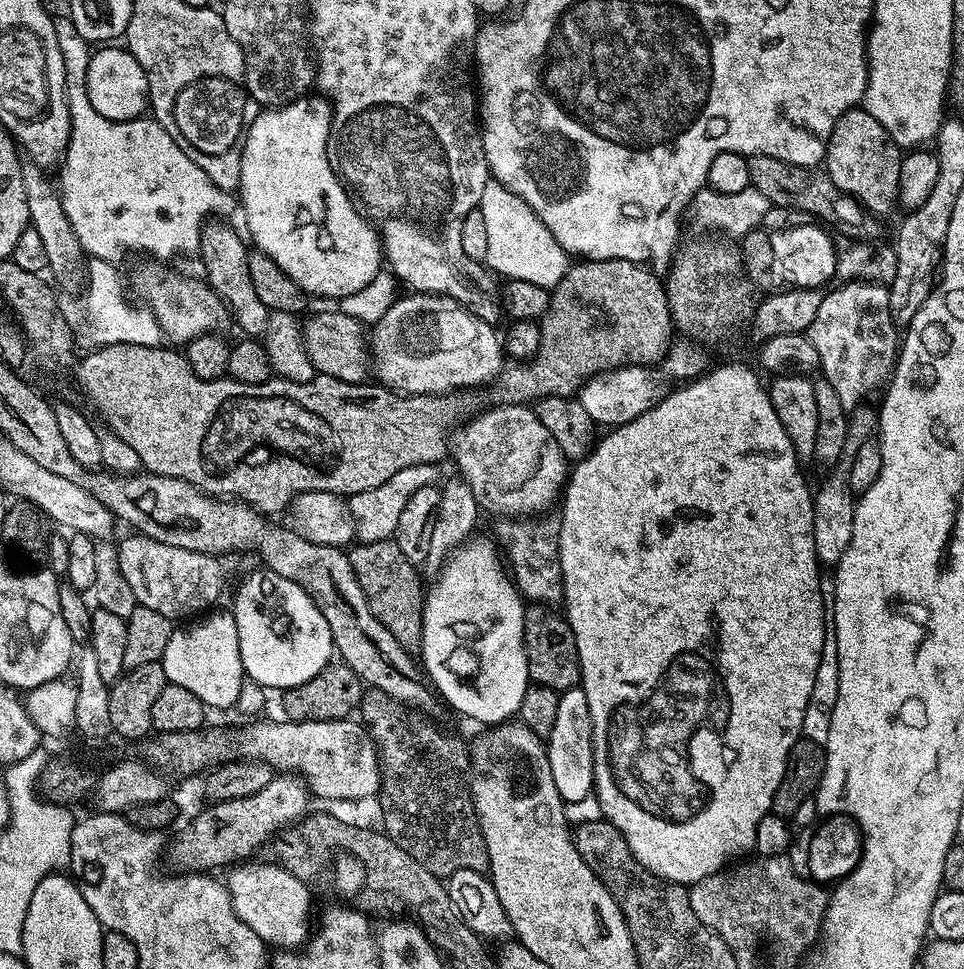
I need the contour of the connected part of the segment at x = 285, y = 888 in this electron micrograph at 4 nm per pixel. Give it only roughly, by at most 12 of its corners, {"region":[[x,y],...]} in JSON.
{"region":[[273,862],[227,869],[234,914],[276,950],[310,936],[309,885]]}

